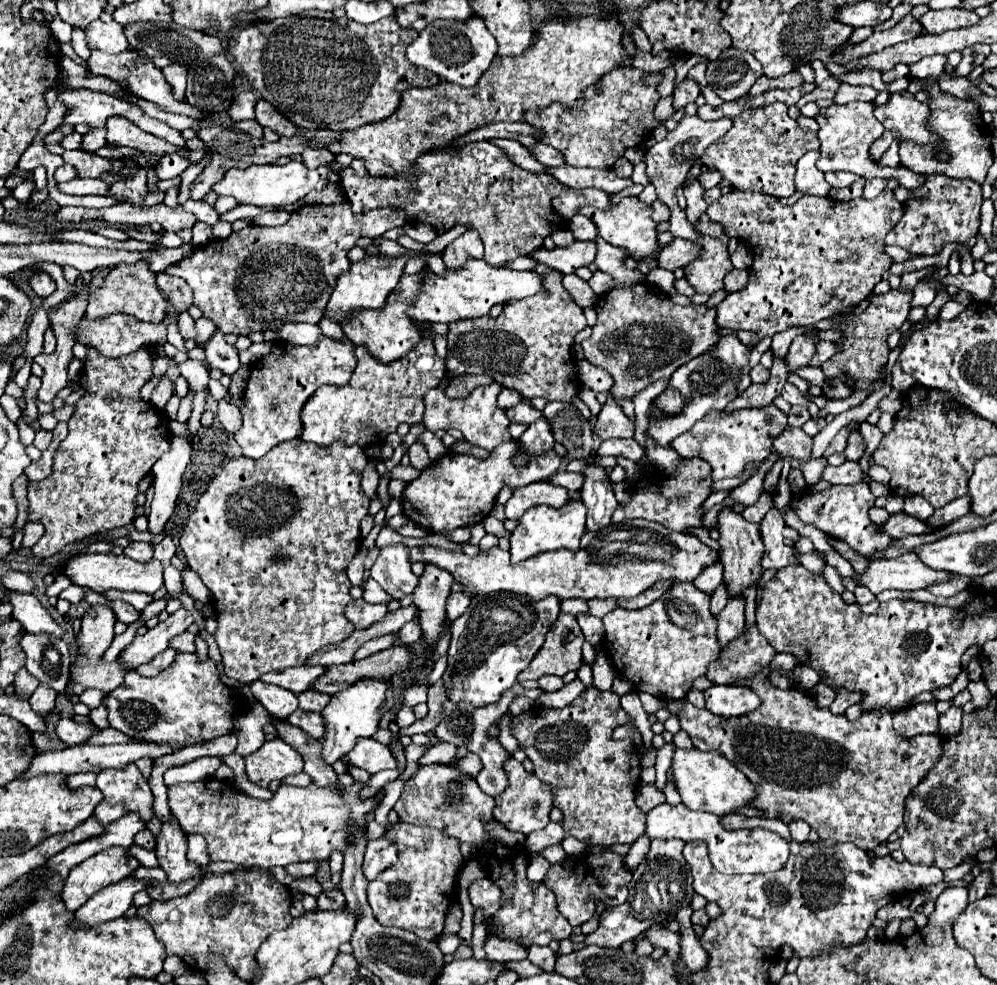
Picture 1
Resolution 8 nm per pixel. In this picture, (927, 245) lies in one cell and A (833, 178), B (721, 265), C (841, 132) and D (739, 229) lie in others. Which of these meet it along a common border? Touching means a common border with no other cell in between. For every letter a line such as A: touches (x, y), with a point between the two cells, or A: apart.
A: apart
B: apart
C: touches (919, 185)
D: touches (895, 225)

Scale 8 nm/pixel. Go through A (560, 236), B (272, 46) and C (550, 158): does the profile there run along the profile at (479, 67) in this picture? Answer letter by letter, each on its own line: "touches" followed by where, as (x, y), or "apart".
A: apart
B: touches (419, 65)
C: apart

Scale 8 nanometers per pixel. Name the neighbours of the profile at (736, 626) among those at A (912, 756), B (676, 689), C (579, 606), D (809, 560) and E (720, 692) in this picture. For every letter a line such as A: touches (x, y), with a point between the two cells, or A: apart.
A: touches (735, 639)
B: touches (715, 634)
C: apart
D: apart
E: apart

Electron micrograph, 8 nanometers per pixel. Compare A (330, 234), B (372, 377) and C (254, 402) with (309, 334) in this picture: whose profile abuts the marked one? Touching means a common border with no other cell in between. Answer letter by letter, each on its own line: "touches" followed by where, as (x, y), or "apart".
A: touches (296, 322)
B: apart
C: touches (301, 345)

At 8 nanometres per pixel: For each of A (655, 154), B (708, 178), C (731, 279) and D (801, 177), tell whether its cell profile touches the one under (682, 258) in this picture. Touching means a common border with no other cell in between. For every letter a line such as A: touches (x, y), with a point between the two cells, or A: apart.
A: touches (686, 239)
B: apart
C: apart
D: apart

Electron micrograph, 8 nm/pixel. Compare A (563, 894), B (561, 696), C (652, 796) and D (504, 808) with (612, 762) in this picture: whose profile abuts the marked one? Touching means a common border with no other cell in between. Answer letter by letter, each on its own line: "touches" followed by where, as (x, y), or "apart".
A: touches (595, 843)
B: touches (560, 707)
C: touches (636, 802)
D: touches (548, 787)

